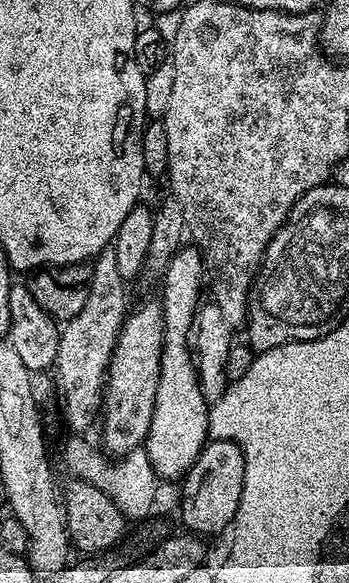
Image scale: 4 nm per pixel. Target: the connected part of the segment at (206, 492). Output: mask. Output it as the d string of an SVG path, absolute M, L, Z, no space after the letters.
M212 439L198 453L188 474L183 476L183 483L184 488L180 491L180 519L188 526L185 528L201 537L216 535L224 530L227 532L233 526L244 488L244 450L230 439Z

